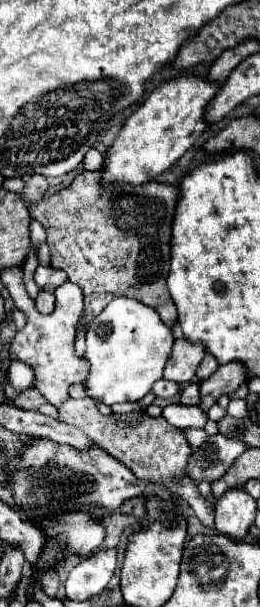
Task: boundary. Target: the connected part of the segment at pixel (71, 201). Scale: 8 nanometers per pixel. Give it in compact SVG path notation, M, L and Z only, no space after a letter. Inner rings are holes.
M98 170L82 172L58 194L38 204L28 204L30 216L40 220L48 232L52 266L64 270L68 280L84 292L84 326L90 326L116 296L144 302L160 314L166 326L172 328L176 324L176 306L166 288L176 202L178 186L160 182L144 186L118 184L106 188L104 194Z

